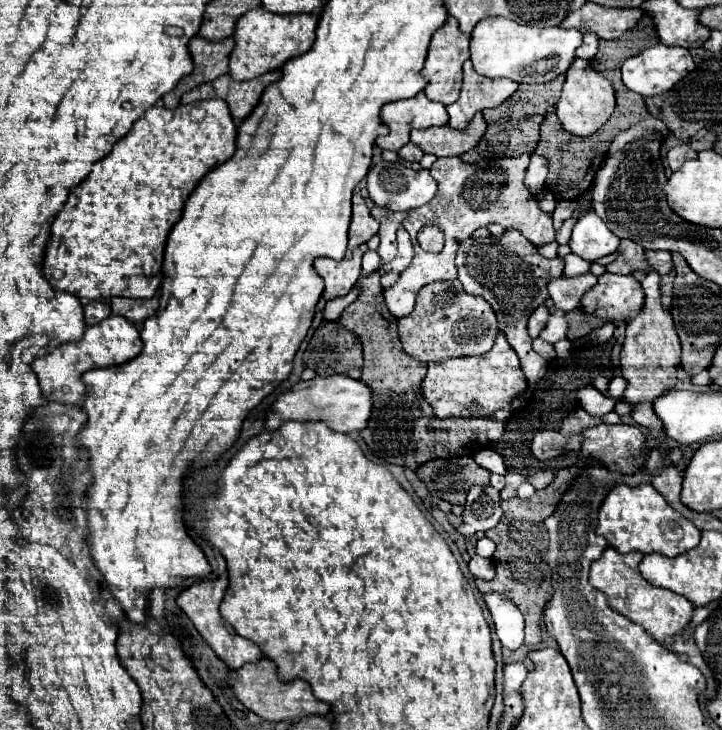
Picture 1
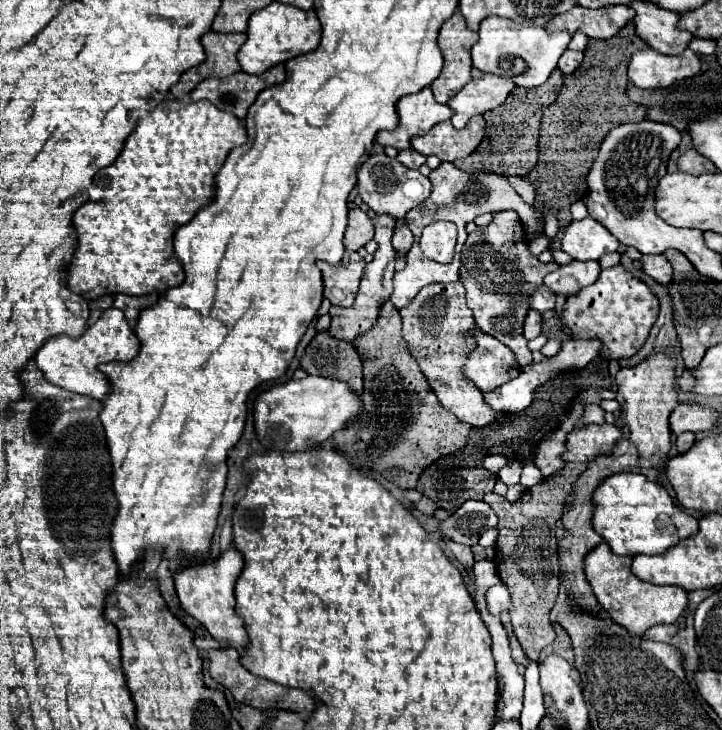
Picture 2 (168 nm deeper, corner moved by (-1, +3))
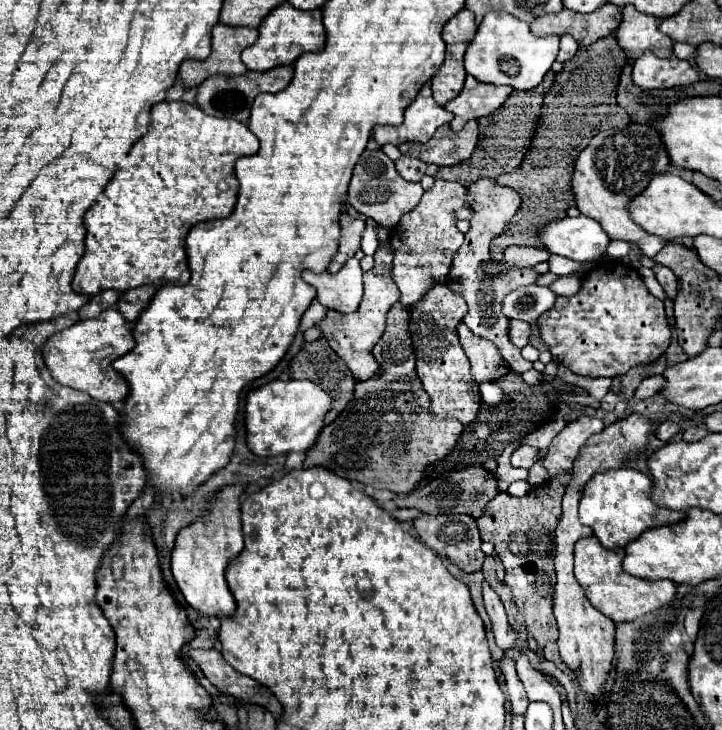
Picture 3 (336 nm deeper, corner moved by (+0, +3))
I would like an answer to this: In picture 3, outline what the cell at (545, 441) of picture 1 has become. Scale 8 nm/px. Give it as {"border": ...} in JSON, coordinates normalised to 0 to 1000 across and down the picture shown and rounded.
{"border":[[[752,626],[733,642],[733,664],[738,664],[738,667],[744,667],[747,662],[755,662],[760,656],[760,648],[758,648],[758,642],[752,640]]]}

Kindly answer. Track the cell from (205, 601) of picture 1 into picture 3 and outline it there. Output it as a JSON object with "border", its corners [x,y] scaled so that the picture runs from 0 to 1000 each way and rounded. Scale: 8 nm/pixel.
{"border":[[[320,664],[306,670],[298,686],[287,695],[281,711],[267,714],[262,722],[251,725],[237,760],[237,782],[251,807],[256,823],[278,842],[287,845],[320,845],[325,840],[325,821],[314,804],[312,782],[314,774],[337,755],[337,730],[328,684],[334,678],[334,664]]]}

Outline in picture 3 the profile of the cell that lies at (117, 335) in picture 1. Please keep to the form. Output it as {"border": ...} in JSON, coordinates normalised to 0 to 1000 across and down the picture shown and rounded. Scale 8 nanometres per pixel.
{"border":[[[151,421],[137,434],[123,440],[107,440],[104,445],[68,462],[60,475],[60,492],[73,519],[84,527],[123,538],[134,549],[159,552],[173,547],[179,530],[173,519],[154,503],[154,497],[179,484],[184,473],[187,467],[181,459],[181,448],[170,437],[170,432],[165,432],[162,423]]]}

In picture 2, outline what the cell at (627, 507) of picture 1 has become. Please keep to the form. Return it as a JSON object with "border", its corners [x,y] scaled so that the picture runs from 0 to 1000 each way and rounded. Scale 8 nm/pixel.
{"border":[[[850,648],[837,656],[820,681],[820,692],[820,722],[853,760],[914,760],[967,727],[967,714],[934,692],[914,662],[886,648]]]}

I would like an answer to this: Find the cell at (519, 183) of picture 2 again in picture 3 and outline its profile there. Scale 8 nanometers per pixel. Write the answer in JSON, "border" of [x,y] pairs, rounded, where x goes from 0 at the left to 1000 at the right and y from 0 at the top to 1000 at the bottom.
{"border":[[[663,245],[658,251],[652,251],[650,256],[652,262],[652,286],[658,289],[655,300],[652,300],[652,314],[644,319],[644,333],[639,336],[639,341],[633,344],[633,349],[627,352],[627,363],[622,371],[622,382],[619,390],[625,393],[625,399],[633,399],[644,407],[650,426],[641,434],[641,442],[663,462],[672,462],[677,467],[683,467],[694,484],[694,489],[705,497],[705,503],[716,511],[727,511],[735,505],[735,495],[727,495],[722,489],[722,478],[716,473],[708,470],[705,464],[705,437],[697,432],[694,418],[697,418],[697,407],[705,399],[713,399],[722,390],[738,390],[749,374],[744,374],[738,366],[705,366],[705,371],[697,371],[691,377],[675,377],[669,371],[669,363],[675,358],[680,358],[677,349],[677,336],[686,325],[697,322],[702,316],[702,308],[708,305],[711,295],[716,292],[719,281],[722,281],[722,267],[702,253],[691,253],[686,245]]]}

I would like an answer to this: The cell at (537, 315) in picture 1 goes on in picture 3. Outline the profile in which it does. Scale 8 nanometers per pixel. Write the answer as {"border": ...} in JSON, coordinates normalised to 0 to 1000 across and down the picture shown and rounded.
{"border":[[[708,440],[708,467],[713,473],[719,473],[722,478],[733,470],[733,459],[735,459],[735,445],[730,440]]]}

